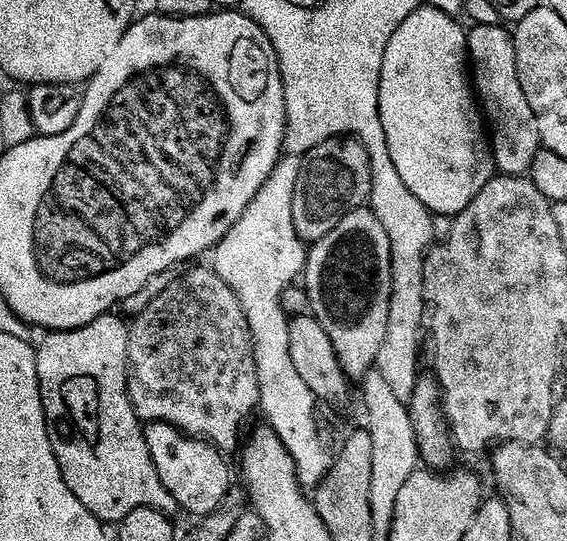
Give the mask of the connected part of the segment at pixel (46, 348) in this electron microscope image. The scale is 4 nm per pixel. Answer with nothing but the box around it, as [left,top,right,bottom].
[37,313,176,524]

